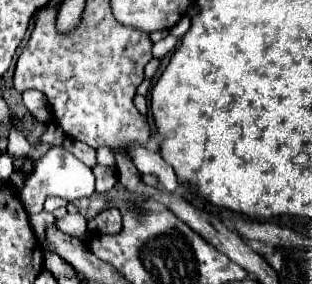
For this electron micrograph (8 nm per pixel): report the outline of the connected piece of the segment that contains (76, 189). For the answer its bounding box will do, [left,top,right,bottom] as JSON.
[21,146,95,214]

